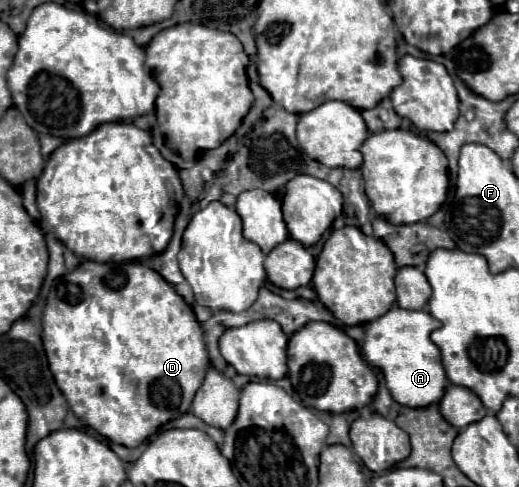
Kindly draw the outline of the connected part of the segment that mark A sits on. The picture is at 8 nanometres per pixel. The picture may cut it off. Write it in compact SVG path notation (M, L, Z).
M391 307L383 317L365 325L363 359L383 371L391 397L405 407L429 407L443 399L447 375L441 363L441 351L431 341L431 333L439 327L441 323L431 313L407 311L401 307Z

